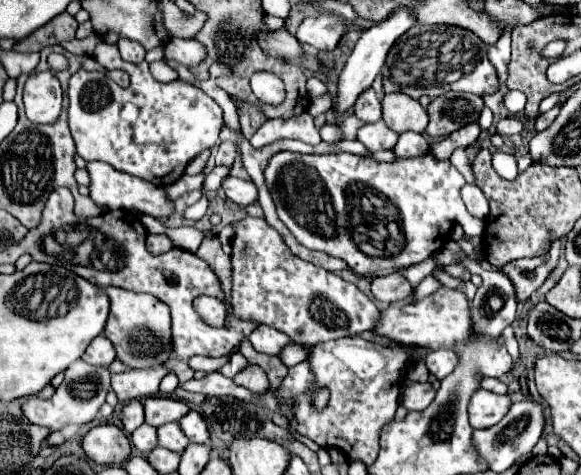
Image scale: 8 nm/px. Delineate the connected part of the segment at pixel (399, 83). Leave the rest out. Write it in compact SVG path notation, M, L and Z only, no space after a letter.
M449 24L411 26L389 50L387 70L389 80L385 80L385 92L403 92L415 100L423 94L437 98L449 90L483 96L495 92L499 86L495 68L487 58L487 44L473 32Z

